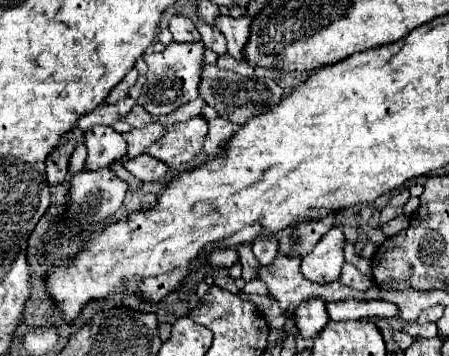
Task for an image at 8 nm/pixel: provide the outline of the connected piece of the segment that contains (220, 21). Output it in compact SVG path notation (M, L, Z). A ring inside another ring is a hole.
M219 16L215 20L215 26L223 32L227 38L227 50L237 62L247 62L243 56L245 50L245 40L249 40L249 28L251 28L251 18L231 18L231 16Z

